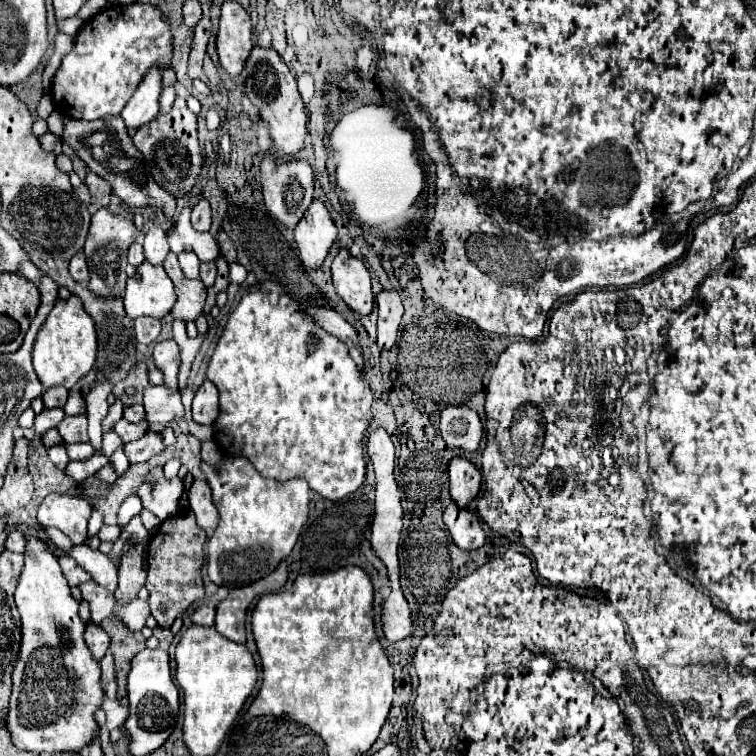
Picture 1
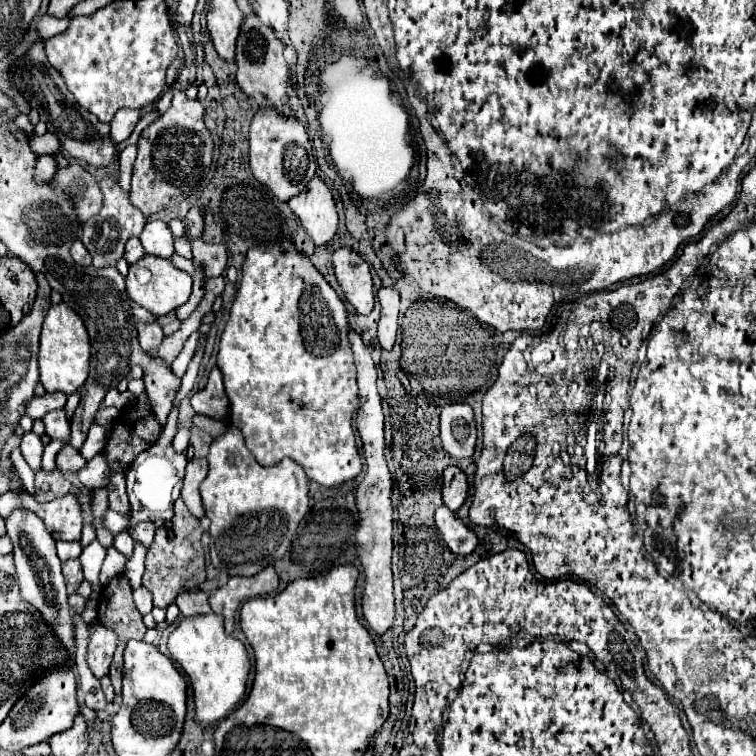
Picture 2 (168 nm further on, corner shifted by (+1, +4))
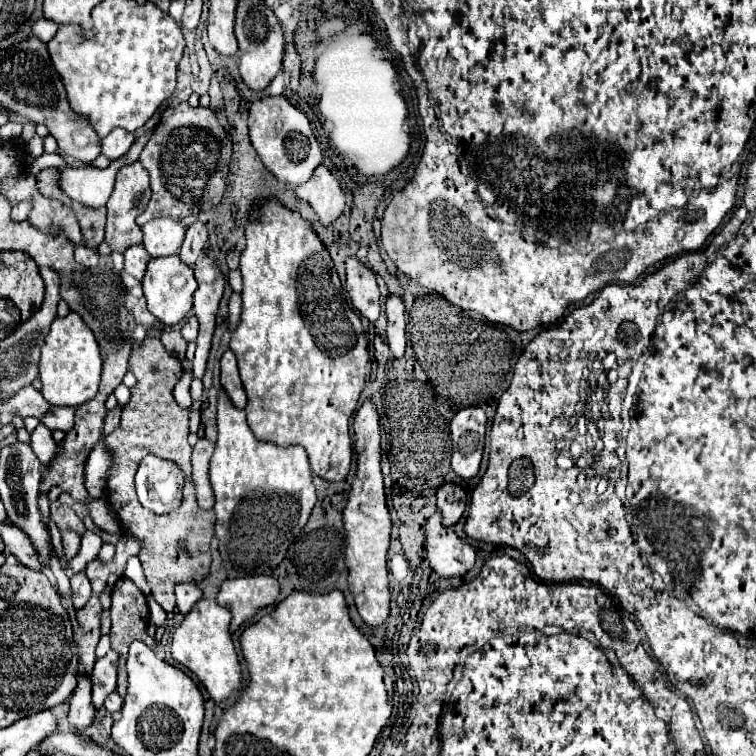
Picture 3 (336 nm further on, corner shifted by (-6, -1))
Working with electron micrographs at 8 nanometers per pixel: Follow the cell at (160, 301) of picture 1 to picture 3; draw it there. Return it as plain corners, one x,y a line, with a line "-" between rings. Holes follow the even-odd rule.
167,256
161,260
151,260
147,266
147,272
141,280
143,294
147,298
149,312
165,326
179,324
187,312
193,308
193,292
197,290
197,280
193,276
191,266
183,264
179,256

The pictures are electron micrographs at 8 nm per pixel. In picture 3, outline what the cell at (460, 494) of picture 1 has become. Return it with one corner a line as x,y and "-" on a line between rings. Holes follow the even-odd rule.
443,484
437,490
437,508
443,516
445,526
453,526
459,522
467,506
467,494
459,484

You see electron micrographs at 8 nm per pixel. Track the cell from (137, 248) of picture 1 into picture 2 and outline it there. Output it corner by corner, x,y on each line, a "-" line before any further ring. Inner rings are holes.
138,237
128,239
128,243
126,243
126,251
124,251
124,259
132,265
132,263
140,261
142,257
144,257
144,247
142,247
140,239
138,239

